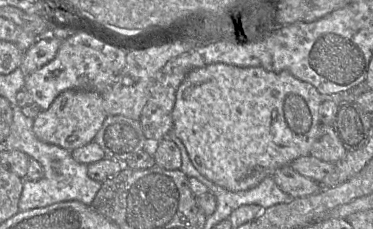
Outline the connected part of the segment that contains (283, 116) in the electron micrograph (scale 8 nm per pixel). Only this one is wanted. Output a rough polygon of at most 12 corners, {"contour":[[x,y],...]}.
{"contour":[[215,63],[178,87],[200,174],[246,191],[310,154],[323,99]]}

